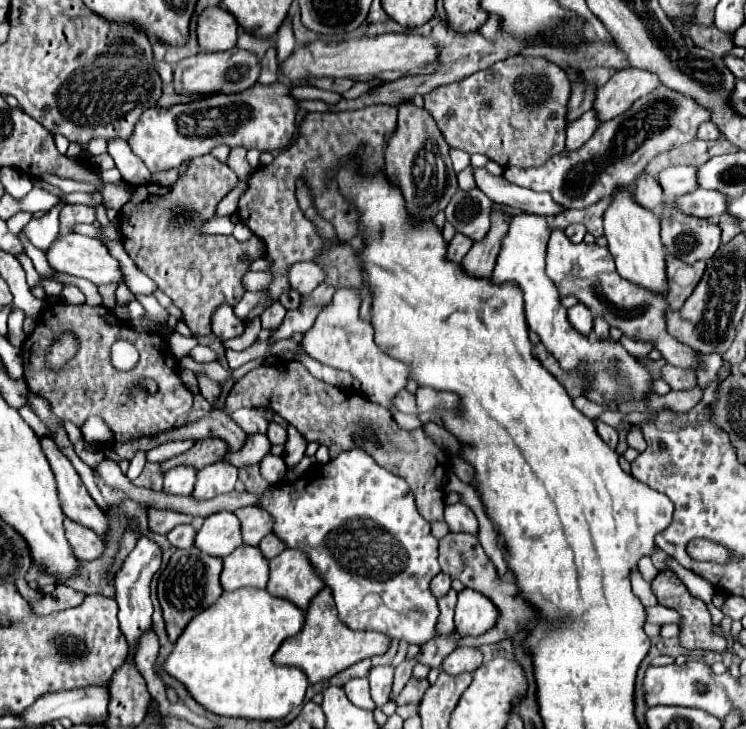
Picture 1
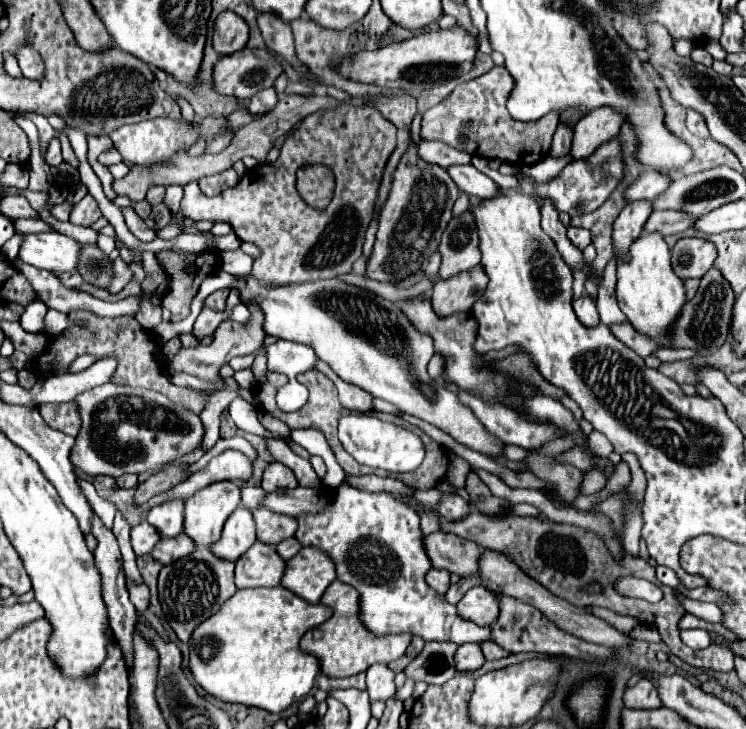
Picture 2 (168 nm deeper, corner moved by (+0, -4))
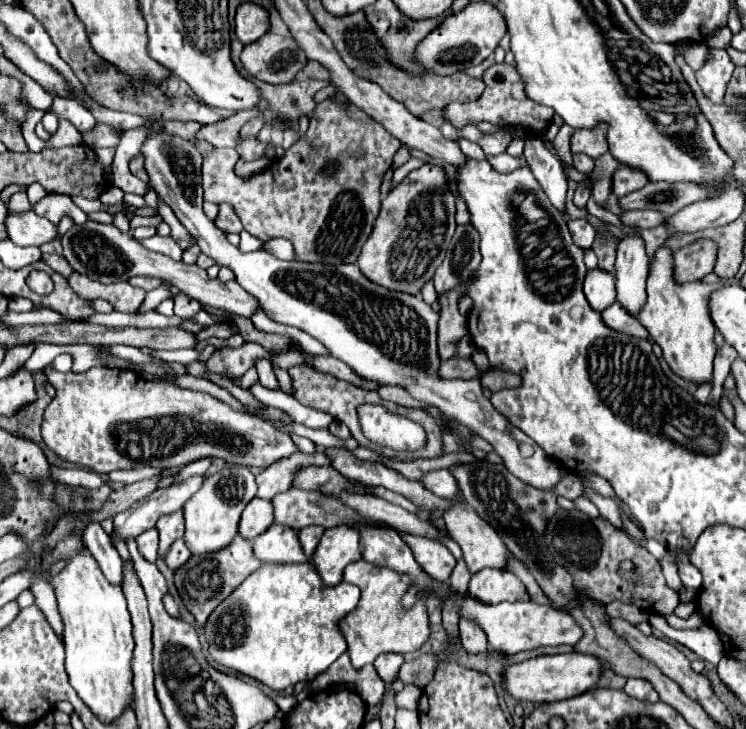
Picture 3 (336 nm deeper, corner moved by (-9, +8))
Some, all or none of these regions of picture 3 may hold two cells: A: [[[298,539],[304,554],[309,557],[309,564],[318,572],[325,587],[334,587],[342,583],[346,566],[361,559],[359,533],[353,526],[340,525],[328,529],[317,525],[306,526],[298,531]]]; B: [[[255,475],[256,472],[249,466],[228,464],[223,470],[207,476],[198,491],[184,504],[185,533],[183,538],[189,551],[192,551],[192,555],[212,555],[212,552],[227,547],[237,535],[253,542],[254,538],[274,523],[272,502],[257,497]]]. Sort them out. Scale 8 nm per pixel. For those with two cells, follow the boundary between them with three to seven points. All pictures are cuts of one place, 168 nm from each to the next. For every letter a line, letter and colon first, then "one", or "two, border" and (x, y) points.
A: two, border (324, 529), (317, 543), (311, 557)
B: two, border (256, 497), (241, 511), (237, 528), (238, 534)

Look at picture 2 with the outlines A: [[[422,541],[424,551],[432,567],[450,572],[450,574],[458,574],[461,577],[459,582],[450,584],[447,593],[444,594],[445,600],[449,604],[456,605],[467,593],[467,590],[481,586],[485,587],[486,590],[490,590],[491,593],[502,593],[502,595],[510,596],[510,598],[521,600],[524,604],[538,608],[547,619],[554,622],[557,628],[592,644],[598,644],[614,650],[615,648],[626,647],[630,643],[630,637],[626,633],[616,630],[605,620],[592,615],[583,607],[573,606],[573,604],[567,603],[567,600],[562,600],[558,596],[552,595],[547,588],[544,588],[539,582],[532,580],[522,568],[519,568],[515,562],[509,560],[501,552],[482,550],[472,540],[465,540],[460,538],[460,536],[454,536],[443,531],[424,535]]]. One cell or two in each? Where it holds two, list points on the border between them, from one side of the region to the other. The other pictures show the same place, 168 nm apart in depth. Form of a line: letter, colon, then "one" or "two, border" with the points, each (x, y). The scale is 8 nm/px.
A: two, border (483, 550), (478, 556), (476, 572), (461, 577)

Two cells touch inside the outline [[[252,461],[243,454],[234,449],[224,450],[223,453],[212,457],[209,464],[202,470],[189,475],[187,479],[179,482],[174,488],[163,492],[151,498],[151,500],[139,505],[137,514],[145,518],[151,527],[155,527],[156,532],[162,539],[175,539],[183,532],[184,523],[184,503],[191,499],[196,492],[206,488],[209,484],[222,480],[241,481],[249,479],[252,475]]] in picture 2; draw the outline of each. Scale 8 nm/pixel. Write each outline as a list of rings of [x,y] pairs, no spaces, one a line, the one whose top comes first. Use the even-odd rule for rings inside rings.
[[[234,449],[224,450],[223,453],[212,457],[209,464],[202,470],[189,475],[187,479],[179,482],[174,488],[163,492],[151,498],[151,500],[139,505],[137,514],[141,518],[153,509],[163,503],[180,500],[185,503],[191,499],[196,492],[206,488],[209,484],[222,480],[241,481],[249,479],[252,475],[252,461],[243,454]]]
[[[180,500],[153,507],[145,515],[146,522],[155,527],[162,539],[175,539],[183,532],[184,503]]]

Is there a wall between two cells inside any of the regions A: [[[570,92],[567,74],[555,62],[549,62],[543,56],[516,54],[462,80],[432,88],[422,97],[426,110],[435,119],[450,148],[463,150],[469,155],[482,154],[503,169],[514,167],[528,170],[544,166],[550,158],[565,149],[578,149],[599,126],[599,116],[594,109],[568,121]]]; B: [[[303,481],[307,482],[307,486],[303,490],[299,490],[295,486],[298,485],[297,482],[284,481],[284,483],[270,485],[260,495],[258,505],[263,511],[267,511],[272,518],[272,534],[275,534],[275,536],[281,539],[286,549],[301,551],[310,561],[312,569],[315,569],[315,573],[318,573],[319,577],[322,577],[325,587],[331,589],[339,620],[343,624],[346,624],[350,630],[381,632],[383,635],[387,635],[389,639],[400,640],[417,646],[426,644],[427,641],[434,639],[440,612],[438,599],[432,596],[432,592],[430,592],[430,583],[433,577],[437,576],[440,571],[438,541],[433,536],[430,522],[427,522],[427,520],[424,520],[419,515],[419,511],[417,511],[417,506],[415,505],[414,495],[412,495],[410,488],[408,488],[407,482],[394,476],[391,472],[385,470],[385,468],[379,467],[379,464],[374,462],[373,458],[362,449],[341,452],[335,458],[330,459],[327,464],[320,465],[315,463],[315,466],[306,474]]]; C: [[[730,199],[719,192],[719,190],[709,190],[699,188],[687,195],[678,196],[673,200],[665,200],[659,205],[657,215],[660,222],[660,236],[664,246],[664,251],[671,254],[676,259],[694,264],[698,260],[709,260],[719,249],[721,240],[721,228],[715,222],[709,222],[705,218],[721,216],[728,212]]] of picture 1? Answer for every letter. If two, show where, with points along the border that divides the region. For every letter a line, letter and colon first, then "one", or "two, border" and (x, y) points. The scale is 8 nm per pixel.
A: two, border (568, 121), (565, 127), (566, 148)
B: one
C: two, border (673, 199), (683, 211), (704, 218)

